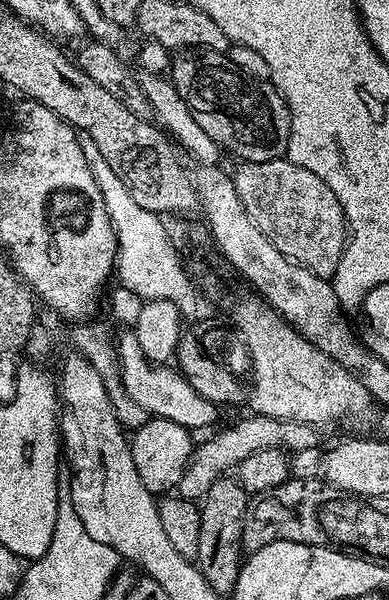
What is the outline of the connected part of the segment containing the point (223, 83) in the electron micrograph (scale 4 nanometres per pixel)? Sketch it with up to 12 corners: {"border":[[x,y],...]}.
{"border":[[181,49],[170,81],[240,162],[286,158],[291,112],[270,80]]}

